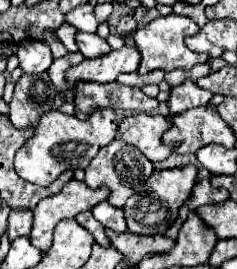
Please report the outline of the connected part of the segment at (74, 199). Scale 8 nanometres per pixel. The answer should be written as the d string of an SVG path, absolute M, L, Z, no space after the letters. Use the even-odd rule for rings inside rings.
M71 179L57 195L41 199L41 203L33 209L35 219L33 219L33 231L29 235L31 243L37 249L47 251L53 243L53 229L59 221L73 219L77 213L93 209L107 197L109 197L107 187L91 191L85 183Z

